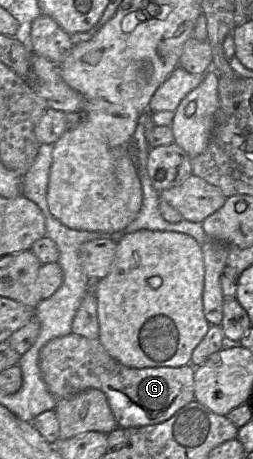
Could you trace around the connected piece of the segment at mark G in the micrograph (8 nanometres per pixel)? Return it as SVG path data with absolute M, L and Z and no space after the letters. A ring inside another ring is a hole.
M74 333L48 341L39 352L39 367L48 390L58 400L90 388L101 390L106 395L118 426L122 429L162 423L195 400L195 367L193 365L188 364L181 367L127 367L111 357L99 339L88 339Z

